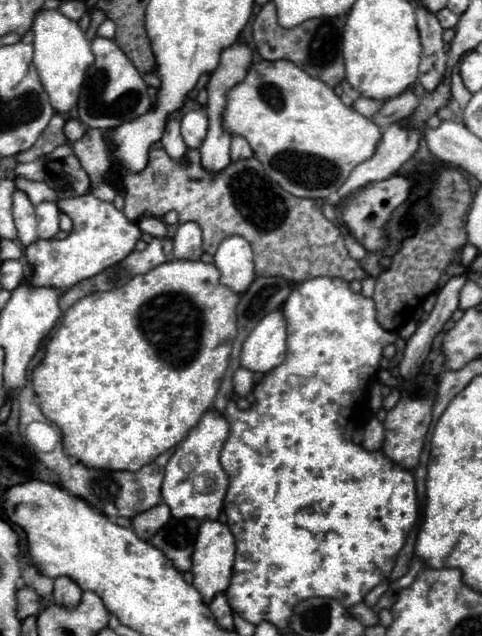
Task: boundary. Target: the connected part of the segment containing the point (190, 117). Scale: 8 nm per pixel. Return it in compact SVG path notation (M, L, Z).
M204 110L186 112L182 116L182 120L180 120L182 138L184 138L184 142L186 142L188 148L200 148L200 144L204 140L204 132L208 130L208 118L202 112Z

